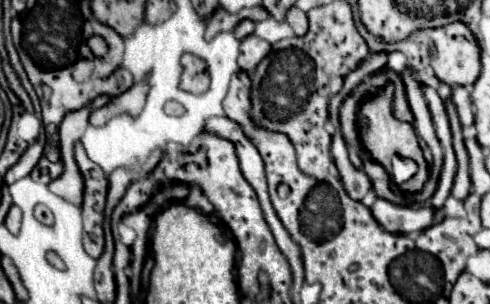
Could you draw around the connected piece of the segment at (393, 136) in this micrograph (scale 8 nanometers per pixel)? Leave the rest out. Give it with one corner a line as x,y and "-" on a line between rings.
386,84
384,88
380,88
380,92
376,92
370,100
366,100
360,110
358,110
358,124
360,124
360,140
362,140
362,146
370,152
372,160
380,162
388,172
390,172
390,160
394,154
400,154
400,156
406,156
406,158
412,158
416,160
418,164
418,172
414,178
410,178
408,182
404,182
400,186
402,192
408,192
408,194
416,194
422,190
424,182
428,180
428,164
422,156
422,148
418,144
418,136
412,128
412,124
408,122
402,122
398,120
396,116
392,116
392,84

